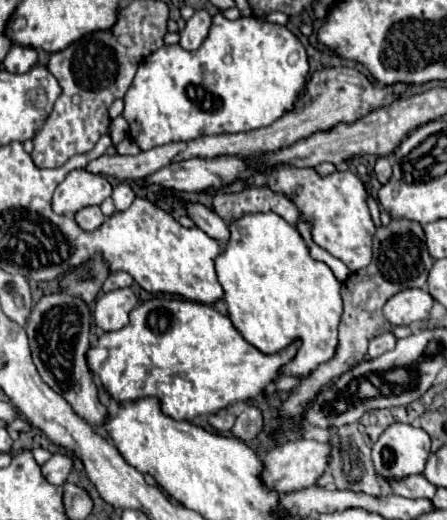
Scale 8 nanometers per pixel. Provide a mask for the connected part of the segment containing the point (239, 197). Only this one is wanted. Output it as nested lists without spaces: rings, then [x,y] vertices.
[[[248,188],[242,192],[220,194],[218,200],[214,200],[214,210],[226,222],[232,222],[248,212],[268,212],[268,210],[280,214],[290,224],[296,224],[300,216],[296,206],[286,196],[274,194],[270,188]]]

